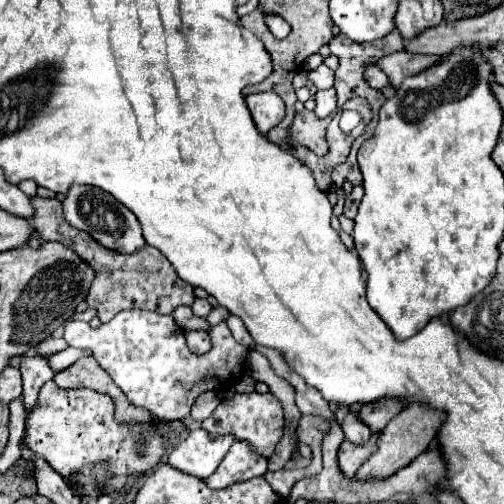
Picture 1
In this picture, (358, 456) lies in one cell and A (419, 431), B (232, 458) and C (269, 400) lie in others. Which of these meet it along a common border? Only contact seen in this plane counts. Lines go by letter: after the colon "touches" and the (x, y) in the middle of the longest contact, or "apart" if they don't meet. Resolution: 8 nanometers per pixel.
A: touches (368, 456)
B: apart
C: apart

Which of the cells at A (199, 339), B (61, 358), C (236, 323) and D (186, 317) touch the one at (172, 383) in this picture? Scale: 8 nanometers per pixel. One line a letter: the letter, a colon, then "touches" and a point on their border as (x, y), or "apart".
A: touches (194, 352)
B: touches (82, 348)
C: touches (234, 337)
D: touches (177, 323)

